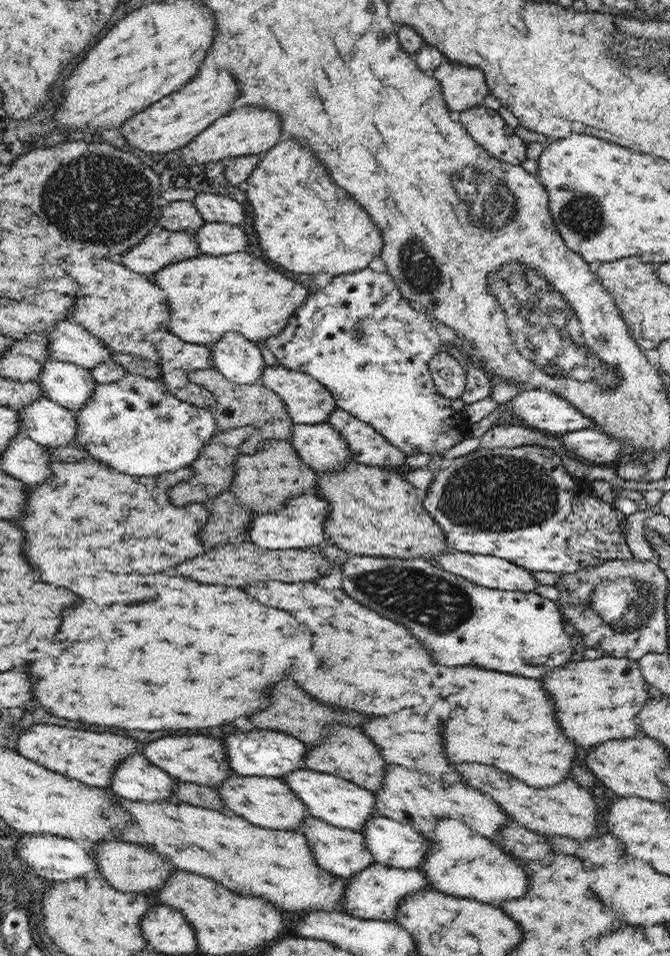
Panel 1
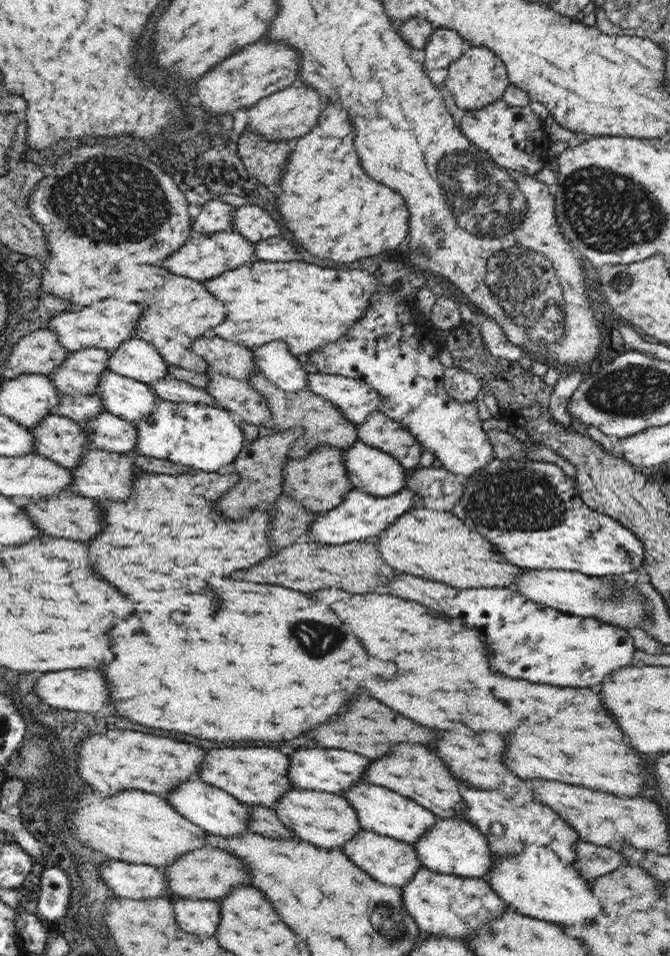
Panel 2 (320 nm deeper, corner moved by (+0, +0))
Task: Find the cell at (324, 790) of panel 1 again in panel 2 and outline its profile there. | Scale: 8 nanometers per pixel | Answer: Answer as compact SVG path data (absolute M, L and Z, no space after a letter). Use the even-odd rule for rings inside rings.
M360 782L341 792L340 795L346 797L346 800L357 809L362 829L382 836L394 837L410 845L417 843L437 823L438 817L430 812L430 809L382 785Z

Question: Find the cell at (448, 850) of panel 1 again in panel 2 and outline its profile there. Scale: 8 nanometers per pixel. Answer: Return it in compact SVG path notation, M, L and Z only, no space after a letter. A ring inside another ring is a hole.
M534 844L524 846L522 852L515 856L502 856L498 860L495 857L493 868L482 880L490 884L490 888L494 889L494 892L510 906L510 909L524 916L538 918L538 920L550 920L556 924L588 924L594 916L600 916L602 912L601 901L593 895L590 885L578 869L574 868L573 864L565 864L565 861L553 850L538 848Z

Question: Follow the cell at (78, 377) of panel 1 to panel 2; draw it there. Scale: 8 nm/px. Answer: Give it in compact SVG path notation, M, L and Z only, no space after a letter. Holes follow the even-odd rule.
M110 370L99 376L94 396L102 400L106 412L132 423L150 417L160 400L149 384Z

